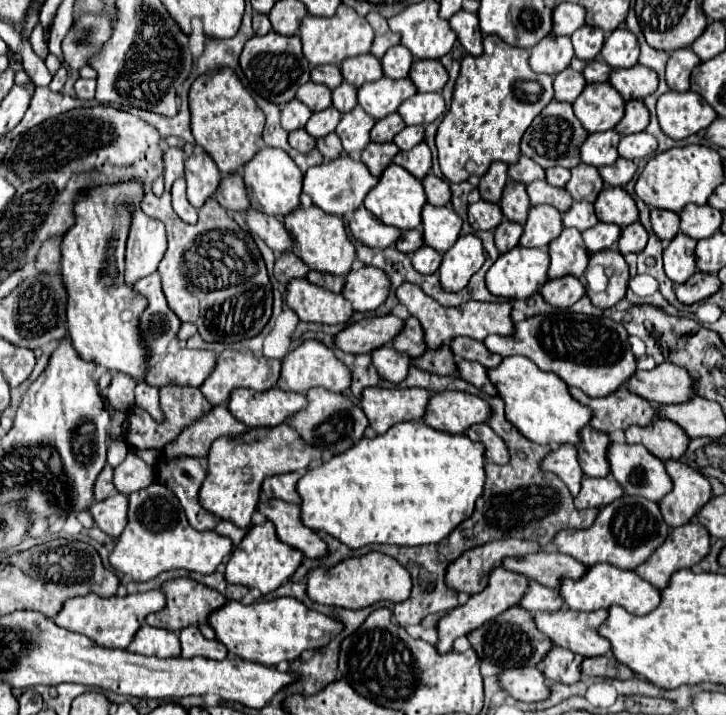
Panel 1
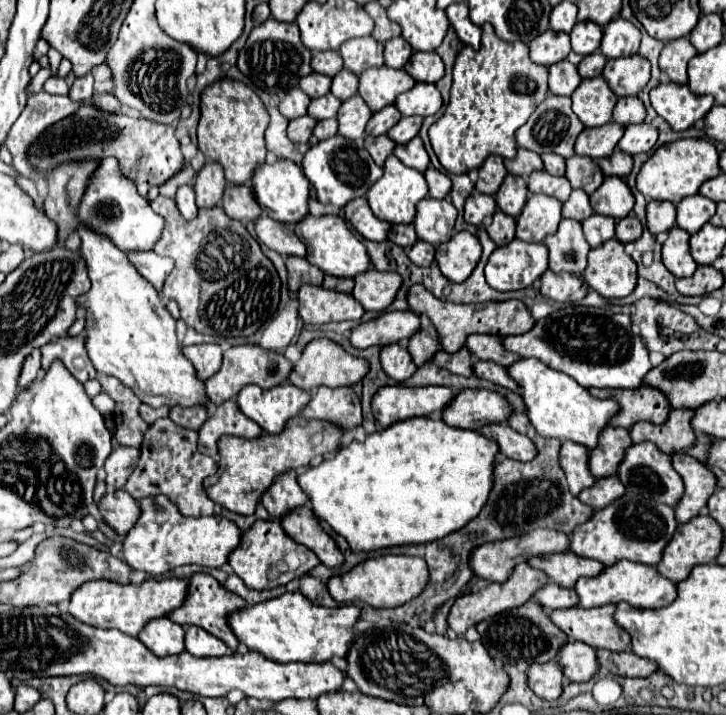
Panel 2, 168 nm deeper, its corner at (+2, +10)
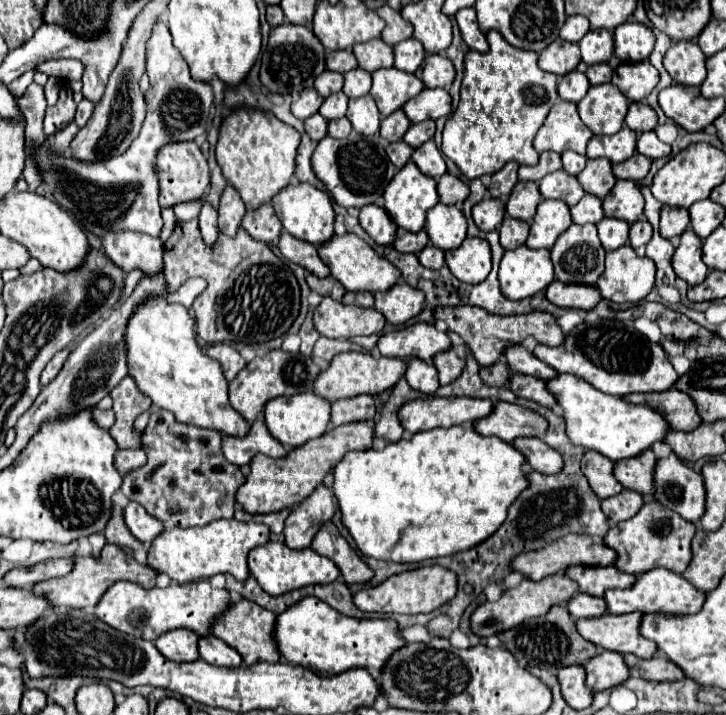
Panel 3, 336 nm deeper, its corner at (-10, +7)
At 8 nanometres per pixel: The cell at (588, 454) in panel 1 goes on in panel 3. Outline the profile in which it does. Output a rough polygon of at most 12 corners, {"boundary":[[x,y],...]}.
{"boundary":[[656,456],[616,462],[618,482],[634,492],[652,496]]}

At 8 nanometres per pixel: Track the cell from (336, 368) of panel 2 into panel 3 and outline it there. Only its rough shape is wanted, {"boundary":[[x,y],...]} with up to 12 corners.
{"boundary":[[338,354],[314,384],[336,402],[382,394],[404,378],[400,358]]}

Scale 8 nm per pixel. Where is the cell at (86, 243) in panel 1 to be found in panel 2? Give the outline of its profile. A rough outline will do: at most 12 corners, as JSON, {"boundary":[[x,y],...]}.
{"boundary":[[80,225],[94,369],[152,407],[208,403],[156,289]]}

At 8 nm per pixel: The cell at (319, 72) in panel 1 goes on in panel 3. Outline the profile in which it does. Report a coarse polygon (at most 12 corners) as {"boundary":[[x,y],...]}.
{"boundary":[[352,50],[326,56],[328,70],[346,74],[358,66]]}

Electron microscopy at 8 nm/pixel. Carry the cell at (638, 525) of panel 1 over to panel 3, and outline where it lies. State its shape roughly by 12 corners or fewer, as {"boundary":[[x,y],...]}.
{"boundary":[[660,502],[610,528],[618,570],[682,574],[694,524]]}

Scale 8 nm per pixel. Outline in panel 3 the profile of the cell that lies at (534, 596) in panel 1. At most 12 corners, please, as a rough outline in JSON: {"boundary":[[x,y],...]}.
{"boundary":[[578,594],[566,604],[574,620],[608,612],[606,600]]}

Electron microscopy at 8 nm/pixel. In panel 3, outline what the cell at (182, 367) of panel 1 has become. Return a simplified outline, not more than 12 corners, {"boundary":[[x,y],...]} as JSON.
{"boundary":[[212,344],[206,354],[234,380],[248,364],[232,346]]}

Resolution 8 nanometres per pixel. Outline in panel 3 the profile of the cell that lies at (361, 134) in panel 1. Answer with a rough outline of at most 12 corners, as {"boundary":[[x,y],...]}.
{"boundary":[[370,94],[352,98],[346,118],[364,136],[378,134],[380,114]]}

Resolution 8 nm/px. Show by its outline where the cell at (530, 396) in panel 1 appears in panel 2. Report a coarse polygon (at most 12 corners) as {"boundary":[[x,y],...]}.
{"boundary":[[518,359],[528,419],[542,437],[592,449],[616,413],[572,377]]}

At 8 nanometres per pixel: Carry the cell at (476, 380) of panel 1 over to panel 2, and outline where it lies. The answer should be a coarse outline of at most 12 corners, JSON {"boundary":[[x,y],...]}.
{"boundary":[[476,361],[474,375],[510,391],[518,389],[502,365]]}

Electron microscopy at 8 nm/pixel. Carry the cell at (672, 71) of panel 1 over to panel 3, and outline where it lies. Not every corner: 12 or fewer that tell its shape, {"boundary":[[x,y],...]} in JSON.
{"boundary":[[696,40],[676,42],[664,68],[678,84],[700,86],[706,56]]}

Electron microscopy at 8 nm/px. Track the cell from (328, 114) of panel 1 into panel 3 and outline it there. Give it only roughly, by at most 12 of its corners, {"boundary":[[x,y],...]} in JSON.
{"boundary":[[344,92],[328,96],[318,112],[326,120],[342,118],[348,108]]}

